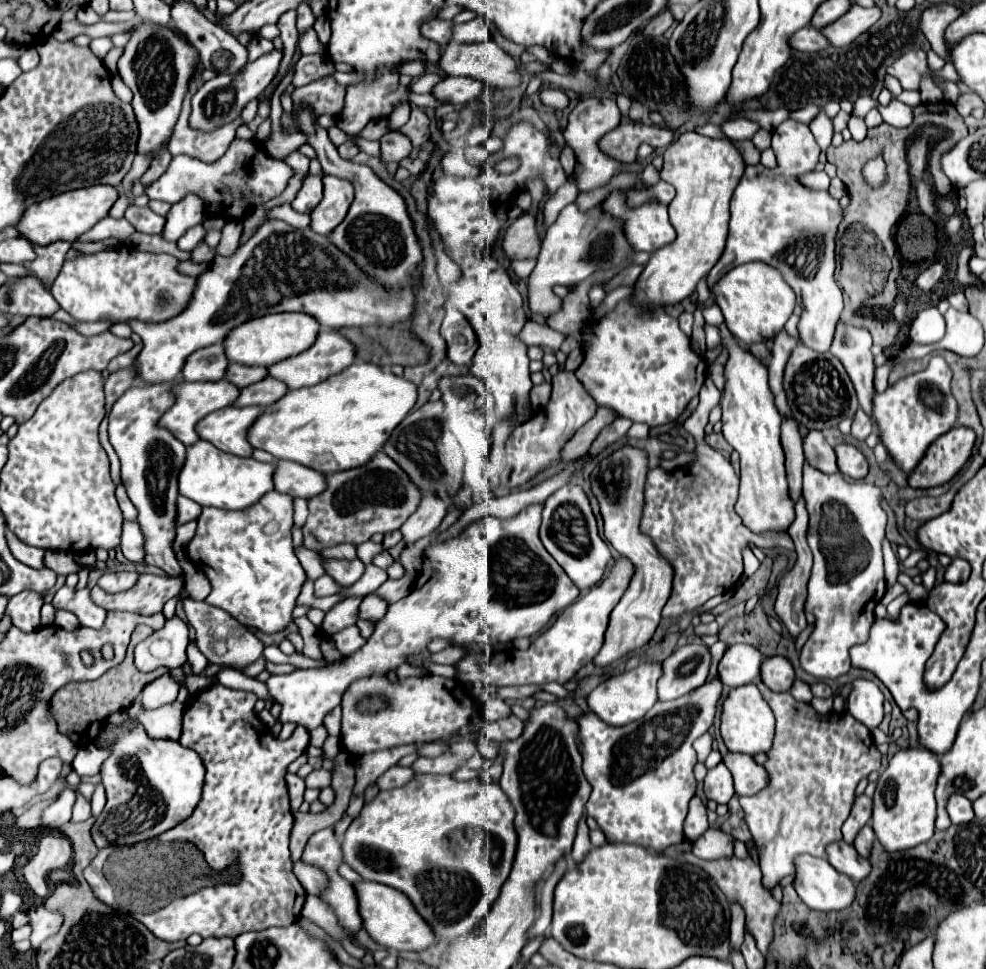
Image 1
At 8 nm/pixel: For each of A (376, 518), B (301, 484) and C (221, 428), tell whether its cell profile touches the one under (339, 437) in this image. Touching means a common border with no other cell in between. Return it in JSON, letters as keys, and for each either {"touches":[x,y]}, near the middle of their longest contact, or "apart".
{"A":{"touches":[355,466]},"B":{"touches":[302,464]},"C":{"touches":[251,426]}}

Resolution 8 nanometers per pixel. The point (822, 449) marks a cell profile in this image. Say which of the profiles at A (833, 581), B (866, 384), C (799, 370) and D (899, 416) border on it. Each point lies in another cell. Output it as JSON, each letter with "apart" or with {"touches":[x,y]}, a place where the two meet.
{"A":{"touches":[820,470]},"B":"apart","C":{"touches":[817,429]},"D":"apart"}

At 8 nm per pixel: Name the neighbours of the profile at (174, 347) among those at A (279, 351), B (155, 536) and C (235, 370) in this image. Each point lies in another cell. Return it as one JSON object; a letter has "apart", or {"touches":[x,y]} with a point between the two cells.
{"A":{"touches":[269,314]},"B":{"touches":[155,384]},"C":"apart"}

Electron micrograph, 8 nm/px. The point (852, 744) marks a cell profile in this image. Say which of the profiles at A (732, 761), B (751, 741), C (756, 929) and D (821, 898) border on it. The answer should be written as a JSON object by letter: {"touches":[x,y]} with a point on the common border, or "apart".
{"A":{"touches":[763,788]},"B":{"touches":[770,710]},"C":{"touches":[761,878]},"D":{"touches":[805,853]}}

